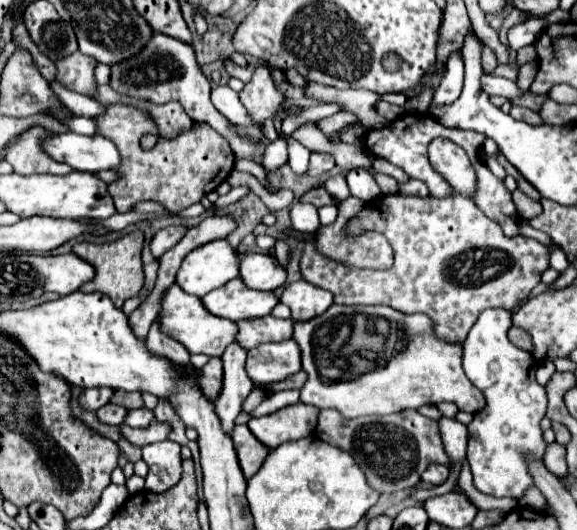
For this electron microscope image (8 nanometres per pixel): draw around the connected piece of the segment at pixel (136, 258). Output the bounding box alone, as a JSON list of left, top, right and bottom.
[73,231,143,309]

